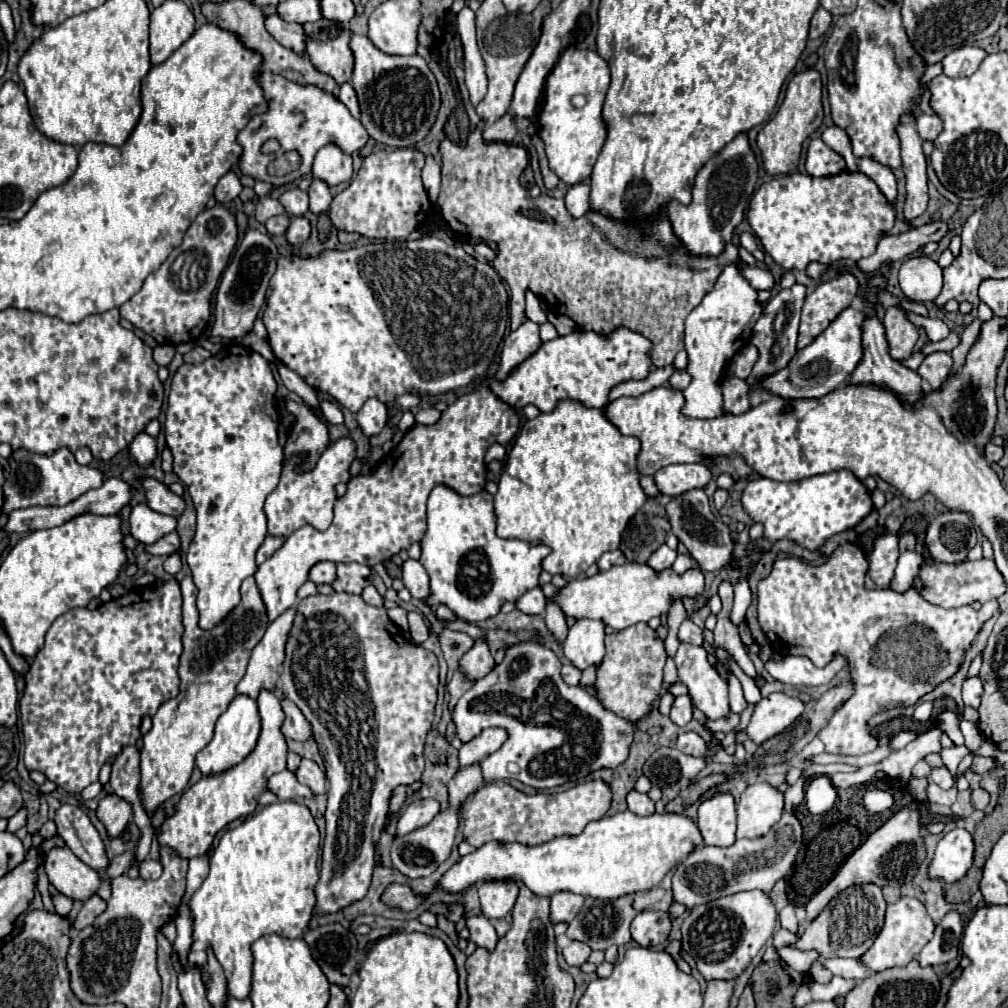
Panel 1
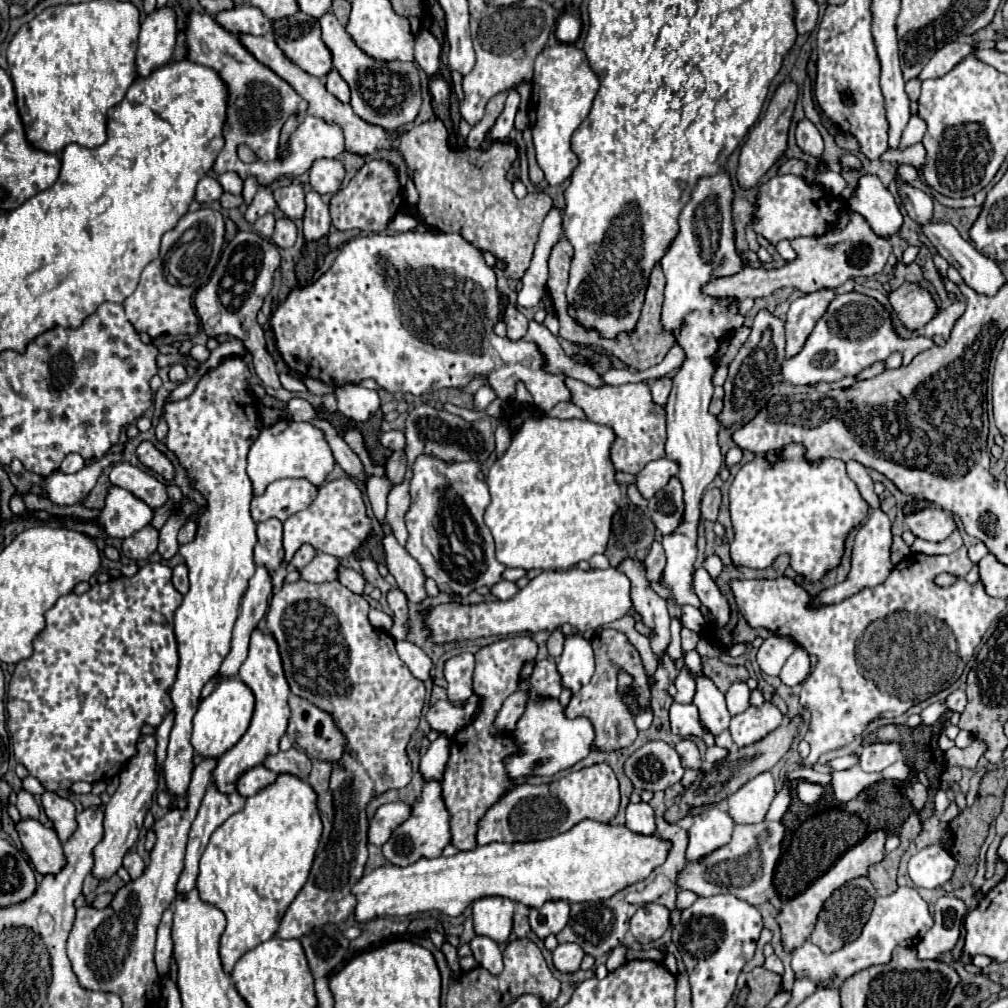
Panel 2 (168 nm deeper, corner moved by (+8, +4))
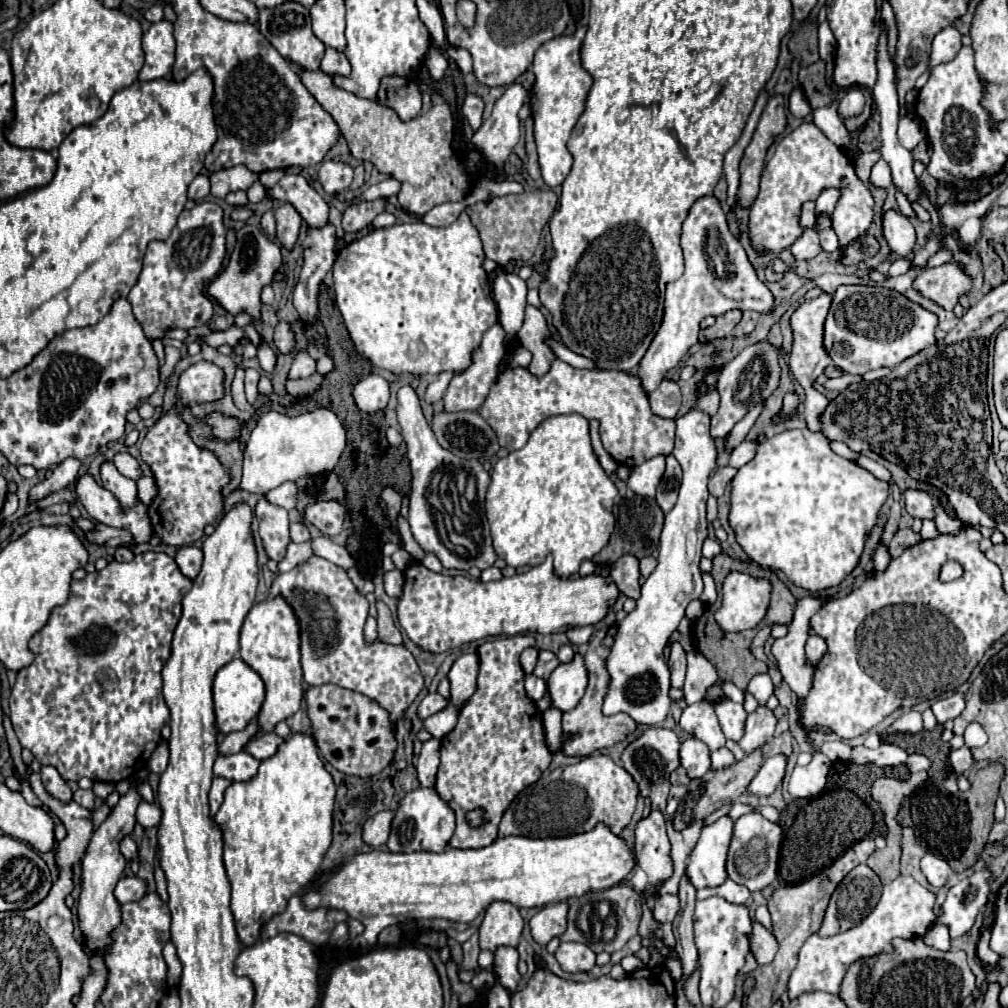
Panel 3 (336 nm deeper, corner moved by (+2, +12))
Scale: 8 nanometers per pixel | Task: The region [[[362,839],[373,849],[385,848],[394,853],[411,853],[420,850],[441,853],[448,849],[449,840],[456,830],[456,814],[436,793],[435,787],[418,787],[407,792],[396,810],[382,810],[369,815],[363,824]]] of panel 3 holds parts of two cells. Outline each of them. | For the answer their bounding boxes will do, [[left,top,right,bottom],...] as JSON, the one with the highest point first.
[[385,787,456,853],[362,810,394,849]]

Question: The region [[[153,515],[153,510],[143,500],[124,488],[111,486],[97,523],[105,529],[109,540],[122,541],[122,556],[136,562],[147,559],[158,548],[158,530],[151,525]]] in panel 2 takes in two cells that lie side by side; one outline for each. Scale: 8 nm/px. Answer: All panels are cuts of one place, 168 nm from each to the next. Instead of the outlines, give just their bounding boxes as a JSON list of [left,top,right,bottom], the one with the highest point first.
[[97,486,153,540],[121,525,158,562]]

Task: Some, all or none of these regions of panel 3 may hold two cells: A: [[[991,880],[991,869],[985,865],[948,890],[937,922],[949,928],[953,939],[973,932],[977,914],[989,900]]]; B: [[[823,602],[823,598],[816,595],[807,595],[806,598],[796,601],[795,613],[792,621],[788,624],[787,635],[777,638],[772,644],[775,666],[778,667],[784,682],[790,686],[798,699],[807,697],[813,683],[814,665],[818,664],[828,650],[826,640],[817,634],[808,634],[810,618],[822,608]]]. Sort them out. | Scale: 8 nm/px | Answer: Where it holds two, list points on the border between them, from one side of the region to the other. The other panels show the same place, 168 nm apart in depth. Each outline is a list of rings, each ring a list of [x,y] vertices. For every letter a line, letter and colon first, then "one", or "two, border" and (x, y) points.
A: one
B: two, border (810, 634), (805, 640), (804, 651), (806, 657), (813, 665)

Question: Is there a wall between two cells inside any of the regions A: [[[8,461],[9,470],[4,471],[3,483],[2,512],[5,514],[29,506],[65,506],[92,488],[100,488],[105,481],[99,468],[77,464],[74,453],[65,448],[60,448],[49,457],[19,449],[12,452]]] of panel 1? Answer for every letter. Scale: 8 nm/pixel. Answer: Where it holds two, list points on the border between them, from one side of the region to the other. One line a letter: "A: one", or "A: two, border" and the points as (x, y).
A: one

